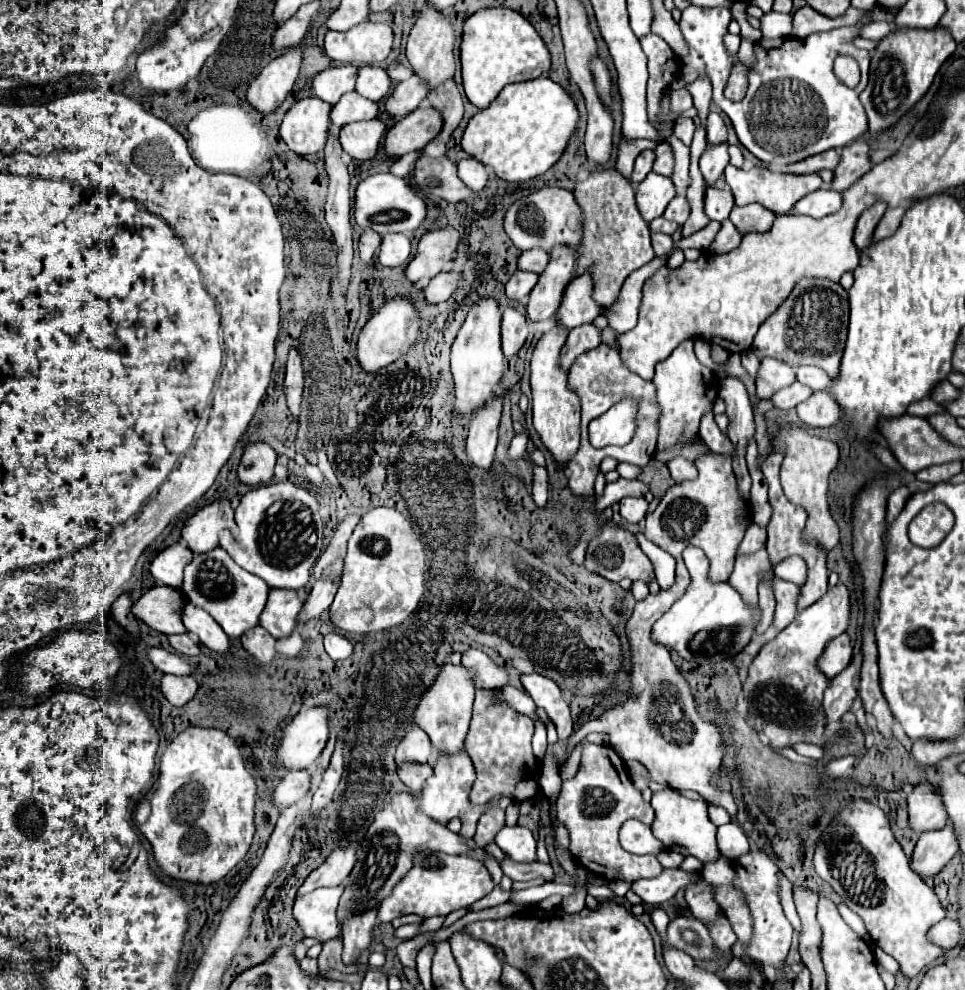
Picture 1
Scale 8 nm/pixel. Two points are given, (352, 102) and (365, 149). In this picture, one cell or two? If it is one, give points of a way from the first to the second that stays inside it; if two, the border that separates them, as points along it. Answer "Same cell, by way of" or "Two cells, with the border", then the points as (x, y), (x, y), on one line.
Two cells, with the border (338, 130), (340, 128), (343, 128), (344, 126), (347, 126), (349, 123), (359, 121), (370, 121), (371, 119), (382, 117)

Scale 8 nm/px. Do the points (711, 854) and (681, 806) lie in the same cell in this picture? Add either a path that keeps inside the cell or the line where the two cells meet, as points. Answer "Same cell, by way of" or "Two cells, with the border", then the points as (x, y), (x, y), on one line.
Same cell, by way of (690, 831)

